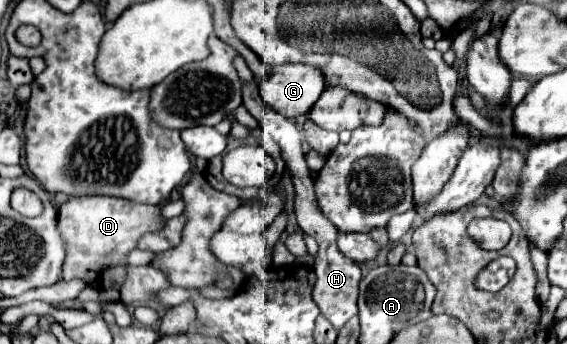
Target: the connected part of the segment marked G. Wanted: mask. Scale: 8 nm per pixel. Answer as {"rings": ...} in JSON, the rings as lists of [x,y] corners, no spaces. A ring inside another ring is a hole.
{"rings":[[[276,65],[272,67],[270,77],[266,77],[260,83],[260,95],[264,103],[288,119],[308,115],[310,109],[314,107],[314,101],[318,101],[324,89],[326,89],[324,71],[312,65]]]}

